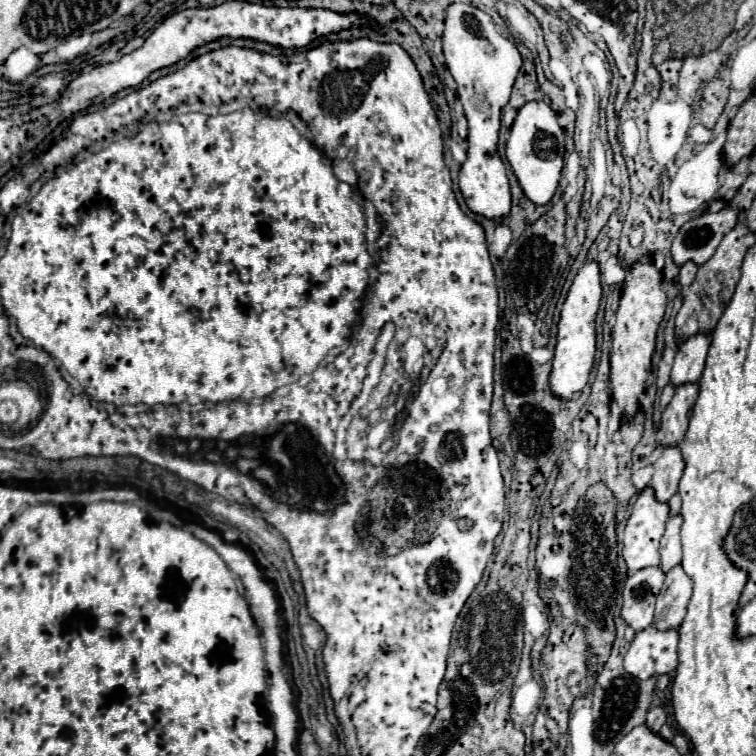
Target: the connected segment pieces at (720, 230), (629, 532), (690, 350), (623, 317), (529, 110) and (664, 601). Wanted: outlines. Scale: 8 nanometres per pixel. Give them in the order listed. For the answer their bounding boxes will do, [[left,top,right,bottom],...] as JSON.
[[671,208,739,266],[623,488,669,572],[671,334,711,386],[611,258,665,418],[505,102,575,204],[653,566,693,632]]

